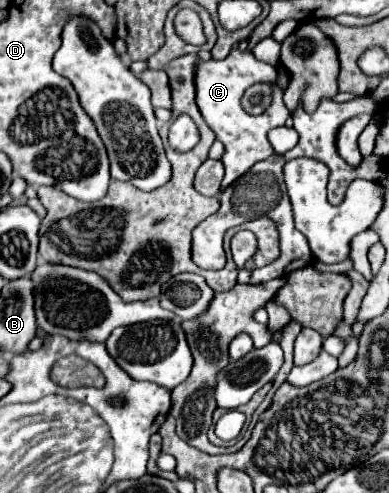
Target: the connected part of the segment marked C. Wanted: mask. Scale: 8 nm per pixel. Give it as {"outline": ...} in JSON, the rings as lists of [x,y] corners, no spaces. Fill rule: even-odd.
{"outline":[[[232,49],[232,53],[222,61],[212,59],[212,61],[204,61],[198,65],[198,71],[196,71],[198,109],[200,109],[206,125],[216,133],[216,139],[222,141],[226,147],[226,153],[222,157],[222,163],[226,167],[226,175],[222,179],[222,189],[232,185],[256,161],[264,161],[270,155],[274,155],[274,149],[268,141],[268,131],[274,127],[282,127],[286,123],[286,119],[290,117],[290,111],[282,101],[282,91],[274,89],[274,101],[260,117],[248,115],[242,109],[240,99],[242,99],[244,91],[250,87],[250,77],[252,77],[252,83],[268,83],[268,81],[276,81],[276,75],[278,75],[278,69],[274,65],[254,59],[254,55],[250,51],[238,51],[238,49]]]}

